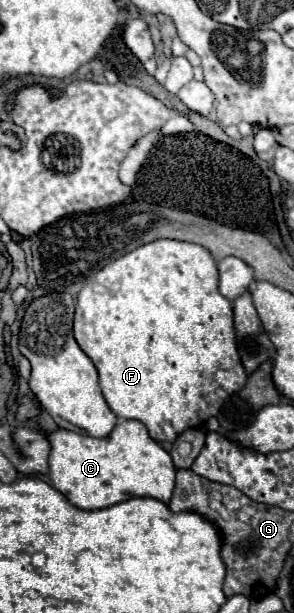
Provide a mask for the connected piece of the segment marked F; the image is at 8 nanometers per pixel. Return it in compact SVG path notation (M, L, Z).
M160 238L154 242L148 242L144 246L138 246L136 250L124 254L122 258L114 260L112 264L104 266L94 278L90 278L84 288L80 290L76 298L76 312L74 314L74 338L78 346L84 350L84 354L94 362L98 368L98 378L100 378L100 388L102 394L112 408L112 412L118 418L132 418L140 420L148 432L150 438L156 442L174 442L184 430L188 428L202 428L208 418L216 416L224 400L242 390L246 384L246 370L240 362L238 350L236 350L236 338L234 338L234 322L232 322L232 302L224 298L218 290L218 266L212 254L194 242L182 242L182 240L170 240L170 238Z

